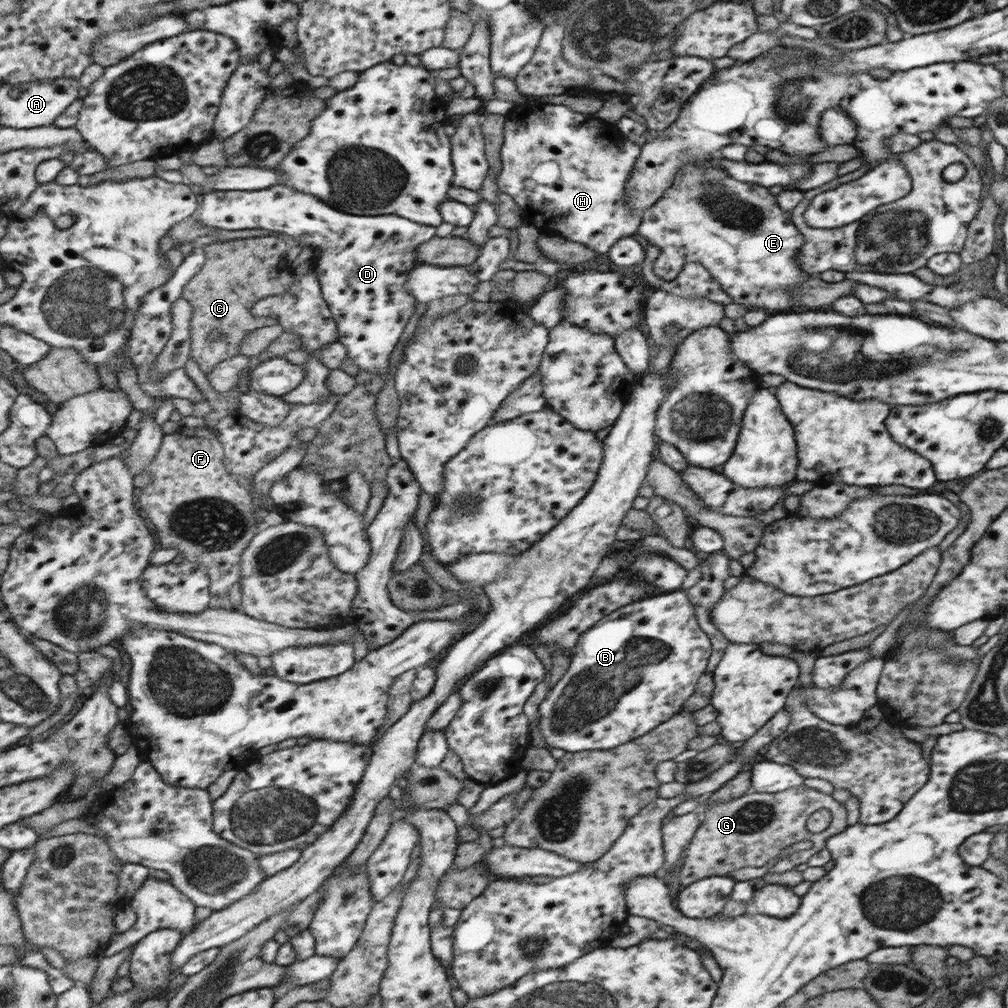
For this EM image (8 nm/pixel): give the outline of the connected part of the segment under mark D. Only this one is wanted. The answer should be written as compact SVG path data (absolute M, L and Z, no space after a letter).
M275 185L272 188L256 191L244 190L211 190L202 192L200 219L208 226L226 230L250 230L264 228L269 231L288 234L301 244L316 244L322 250L322 258L318 263L318 278L323 283L323 292L339 323L341 341L348 346L349 356L358 367L370 373L380 373L384 384L388 382L390 354L398 344L405 326L414 310L416 297L404 289L408 274L416 268L418 255L414 248L432 241L436 236L436 228L426 223L412 221L402 215L381 214L380 216L355 215L330 205L328 201L314 194L305 194L290 186Z

